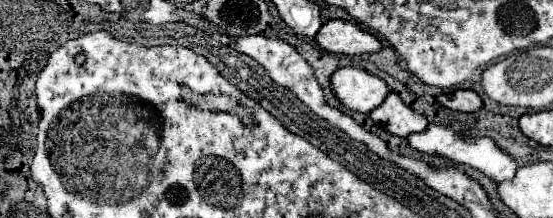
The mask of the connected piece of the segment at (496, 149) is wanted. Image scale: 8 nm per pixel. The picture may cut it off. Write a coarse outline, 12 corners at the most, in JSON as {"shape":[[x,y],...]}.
{"shape":[[429,125],[409,145],[471,165],[497,183],[519,165],[491,137]]}

